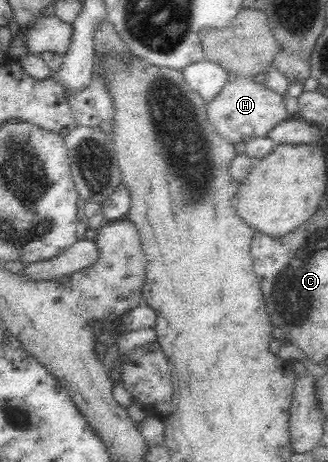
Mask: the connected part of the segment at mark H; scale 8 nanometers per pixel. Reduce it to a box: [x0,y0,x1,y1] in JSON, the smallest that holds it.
[206,77,288,144]

